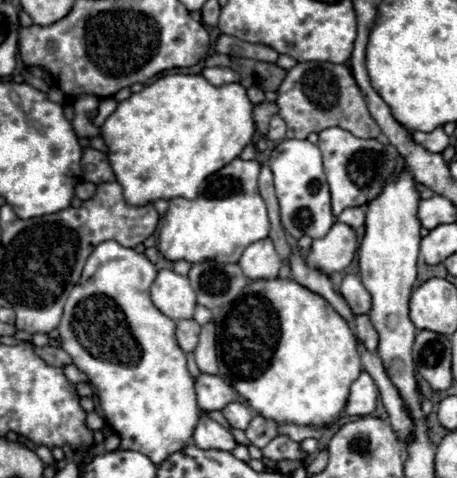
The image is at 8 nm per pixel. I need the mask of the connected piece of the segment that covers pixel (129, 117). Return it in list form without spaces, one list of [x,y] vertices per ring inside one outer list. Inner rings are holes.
[[[166,74],[120,102],[116,112],[104,122],[102,138],[110,148],[110,164],[116,180],[124,188],[124,198],[130,206],[156,202],[158,198],[196,198],[196,190],[204,178],[224,168],[242,154],[252,142],[256,124],[252,118],[254,104],[246,96],[242,84],[210,84],[202,74]]]

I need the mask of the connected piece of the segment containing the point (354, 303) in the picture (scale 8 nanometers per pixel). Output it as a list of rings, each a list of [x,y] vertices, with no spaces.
[[[348,274],[342,284],[340,284],[340,294],[344,296],[344,300],[348,302],[350,310],[354,316],[360,314],[370,314],[372,310],[372,296],[368,294],[368,290],[362,286],[360,278],[354,274]]]

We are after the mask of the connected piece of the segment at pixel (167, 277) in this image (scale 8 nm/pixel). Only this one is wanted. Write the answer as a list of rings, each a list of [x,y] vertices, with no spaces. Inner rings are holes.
[[[160,270],[152,284],[150,296],[154,306],[176,322],[194,316],[196,292],[192,292],[186,276],[180,276],[172,270]]]

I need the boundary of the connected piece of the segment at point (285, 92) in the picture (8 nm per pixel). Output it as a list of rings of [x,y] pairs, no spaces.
[[[300,62],[288,70],[284,82],[278,88],[280,116],[288,126],[288,138],[306,138],[310,132],[322,132],[324,128],[344,128],[358,138],[380,138],[382,132],[370,116],[364,96],[358,90],[352,72],[344,64],[332,62]]]

